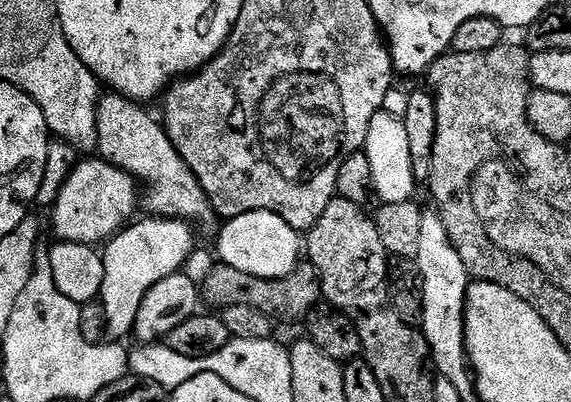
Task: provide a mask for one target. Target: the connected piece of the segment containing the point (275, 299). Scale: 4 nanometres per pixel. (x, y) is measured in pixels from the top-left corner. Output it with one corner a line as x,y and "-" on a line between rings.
219,264
201,284
202,301
206,305
208,302
209,305
216,306
216,308
211,307
216,311
222,312
232,307
257,308
279,324
299,322
303,317
306,319
316,309
314,306
320,304
322,297
319,269
310,264
300,264
288,278
258,278
249,276
249,272
237,272
237,268

